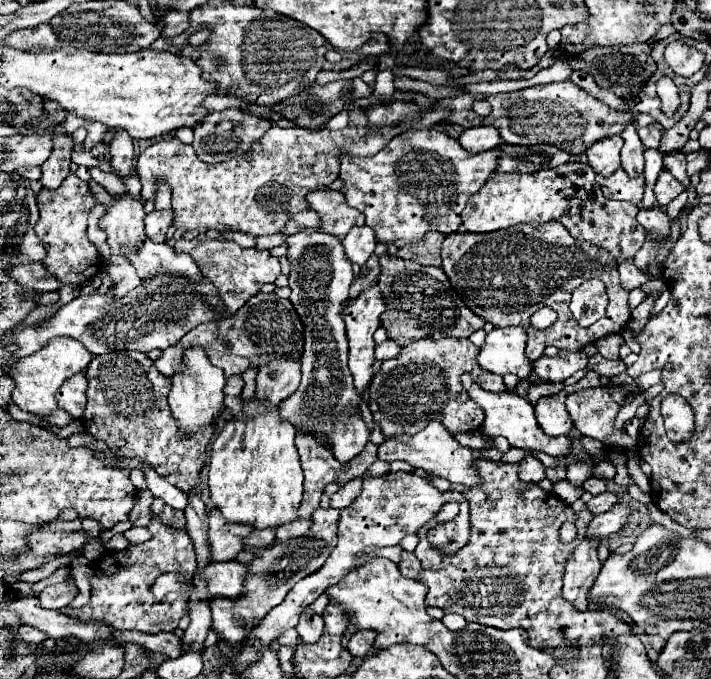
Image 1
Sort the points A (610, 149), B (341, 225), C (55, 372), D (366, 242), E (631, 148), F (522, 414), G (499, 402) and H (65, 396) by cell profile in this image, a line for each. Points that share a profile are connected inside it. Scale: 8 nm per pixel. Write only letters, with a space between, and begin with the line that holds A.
A
B
C
D
E
F G
H

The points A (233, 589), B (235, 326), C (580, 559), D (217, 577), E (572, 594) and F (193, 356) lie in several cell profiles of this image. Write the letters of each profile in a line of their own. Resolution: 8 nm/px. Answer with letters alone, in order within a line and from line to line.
A D
B
C E
F

